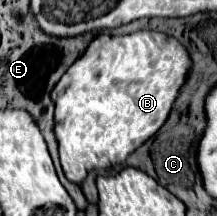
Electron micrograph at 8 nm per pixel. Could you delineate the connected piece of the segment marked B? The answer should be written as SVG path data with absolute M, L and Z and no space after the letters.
M141 30L127 36L99 34L53 88L55 136L65 176L79 184L89 170L127 160L167 120L191 60L173 36Z

